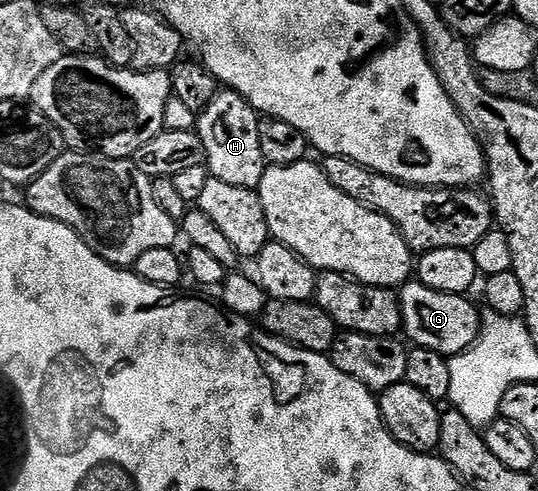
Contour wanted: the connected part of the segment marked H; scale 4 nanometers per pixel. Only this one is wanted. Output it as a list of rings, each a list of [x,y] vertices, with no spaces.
[[[221,91],[197,118],[195,132],[203,139],[205,160],[212,176],[223,179],[235,187],[256,189],[263,179],[267,162],[263,147],[259,145],[259,114],[243,99],[232,91]]]

